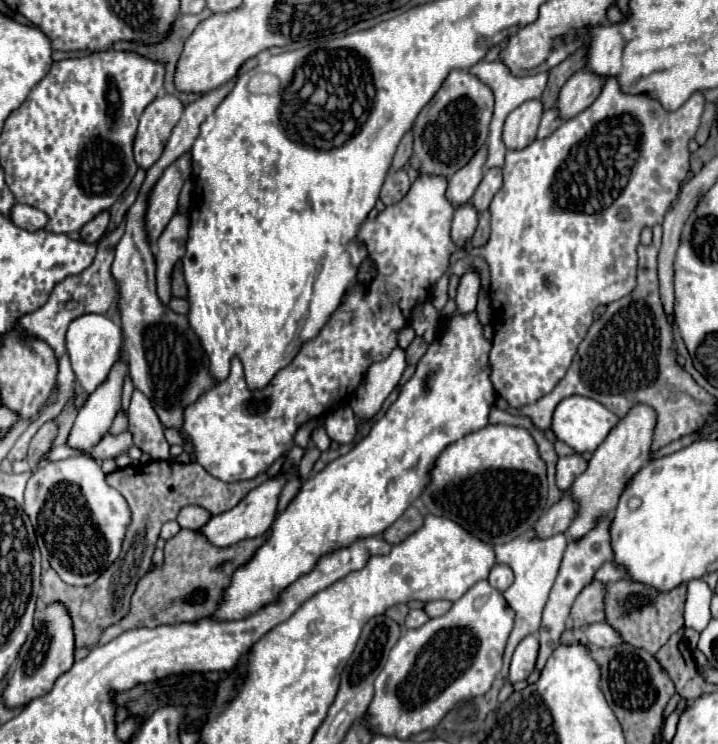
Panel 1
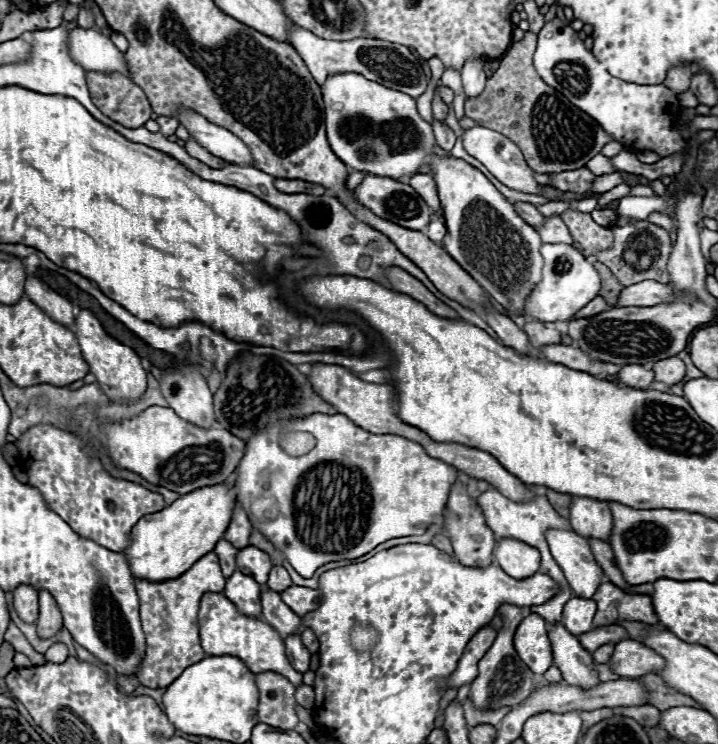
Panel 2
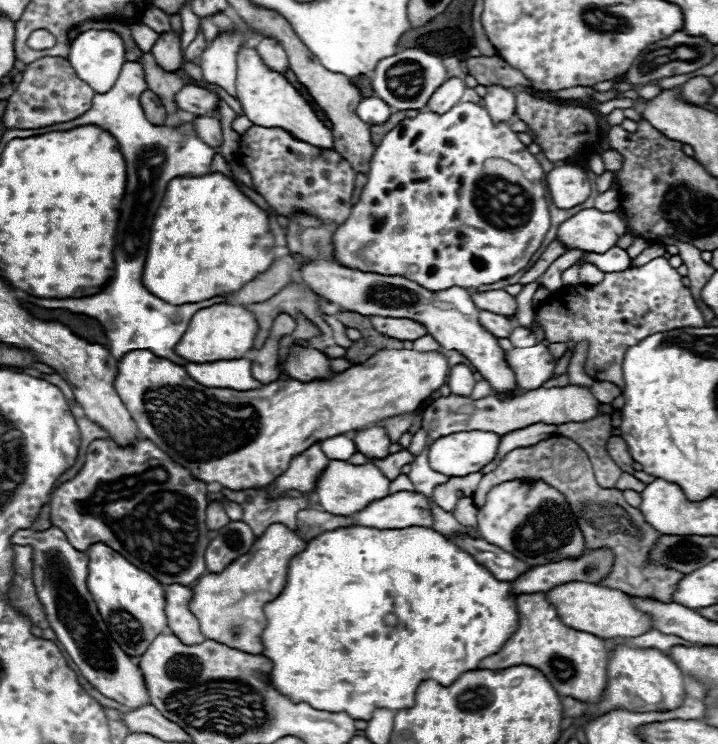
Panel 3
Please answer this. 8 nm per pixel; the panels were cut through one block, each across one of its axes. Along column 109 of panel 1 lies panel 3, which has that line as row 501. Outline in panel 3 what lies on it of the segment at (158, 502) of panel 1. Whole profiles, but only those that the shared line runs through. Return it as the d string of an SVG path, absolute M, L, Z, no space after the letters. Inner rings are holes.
M552 436L548 440L542 440L534 446L526 448L516 448L508 452L500 464L482 476L478 490L474 492L474 504L482 506L486 500L486 494L492 486L508 480L546 480L550 486L558 488L576 518L580 520L578 526L584 534L586 548L600 548L608 546L616 552L616 564L612 574L604 580L604 586L608 588L618 588L630 596L640 596L640 598L650 598L658 602L674 602L672 592L676 592L676 584L684 578L682 572L676 572L674 568L664 568L656 562L650 562L650 550L654 548L656 540L660 540L660 532L656 532L642 516L642 512L634 506L630 506L624 500L622 490L618 488L602 488L598 486L592 464L588 460L588 454L570 438L564 436Z

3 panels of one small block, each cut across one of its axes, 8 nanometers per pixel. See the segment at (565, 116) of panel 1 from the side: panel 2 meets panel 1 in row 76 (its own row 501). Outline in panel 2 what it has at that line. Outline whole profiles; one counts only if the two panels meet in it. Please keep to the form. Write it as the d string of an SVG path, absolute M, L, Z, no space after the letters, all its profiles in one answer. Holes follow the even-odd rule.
M574 496L570 502L572 530L584 538L606 540L612 530L612 514L608 502Z

